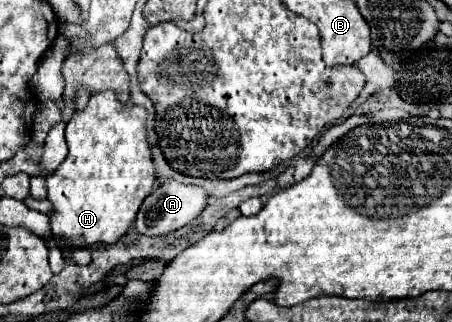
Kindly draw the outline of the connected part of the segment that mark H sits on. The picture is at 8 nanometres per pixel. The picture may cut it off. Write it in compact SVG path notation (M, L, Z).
M112 91L90 97L88 107L66 125L68 155L54 175L45 178L48 199L54 205L52 233L66 247L118 241L132 227L136 213L150 195L156 173L146 129L148 111L140 105L120 103Z

